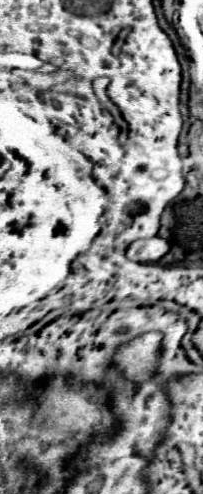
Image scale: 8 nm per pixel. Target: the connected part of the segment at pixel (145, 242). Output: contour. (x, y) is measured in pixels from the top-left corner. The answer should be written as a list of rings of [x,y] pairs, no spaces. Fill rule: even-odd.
[[[153,237],[153,239],[141,239],[131,243],[131,247],[127,249],[127,257],[139,263],[157,263],[169,251],[171,251],[171,243],[167,239]]]

